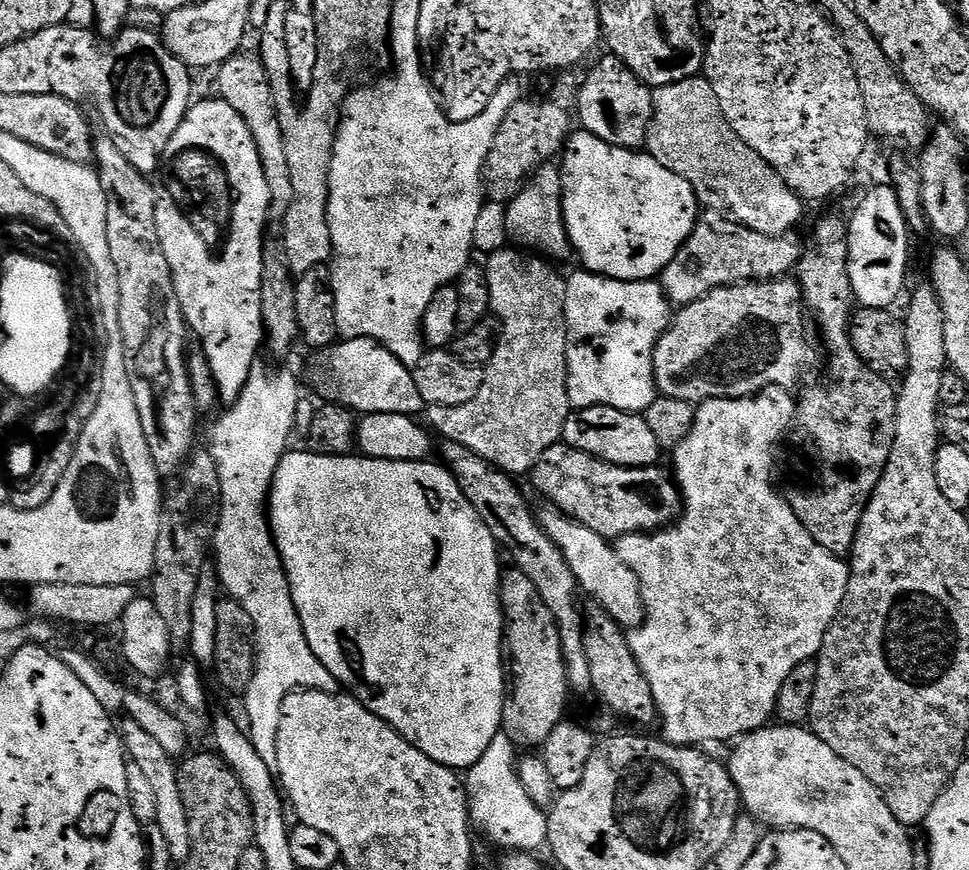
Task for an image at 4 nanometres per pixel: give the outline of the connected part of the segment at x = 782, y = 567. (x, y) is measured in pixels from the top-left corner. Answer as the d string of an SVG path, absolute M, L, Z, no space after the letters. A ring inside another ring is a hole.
M771 387L765 388L763 392L757 392L754 396L744 396L741 400L700 401L696 409L696 421L690 430L690 434L686 434L686 438L682 438L682 442L678 442L678 446L671 449L670 452L670 456L672 456L670 468L674 473L676 483L680 485L680 498L682 501L680 519L675 524L660 529L659 532L632 532L628 536L621 536L619 540L615 541L614 547L618 558L622 558L622 562L626 562L630 566L630 570L634 570L634 574L638 578L640 589L644 595L644 623L638 628L631 629L630 635L628 636L628 645L638 662L638 666L642 666L642 672L646 674L646 680L650 682L650 690L654 694L654 702L656 703L658 724L659 727L664 727L662 736L669 744L675 744L677 746L704 746L707 740L729 740L729 742L732 742L749 732L755 732L757 728L765 727L773 719L776 711L778 690L782 690L782 682L786 682L786 674L790 674L790 670L794 670L794 666L798 666L810 658L819 657L820 647L824 645L824 636L828 632L828 627L836 621L837 616L840 615L840 608L844 605L844 596L848 593L849 565L841 557L835 556L833 552L826 550L822 546L818 546L818 542L814 542L810 530L806 530L806 526L802 526L798 514L794 514L794 510L788 505L787 500L784 499L778 484L772 481L772 467L776 464L776 447L779 446L780 439L787 432L789 435L790 429L793 427L796 419L796 400L792 395L793 393L791 391Z

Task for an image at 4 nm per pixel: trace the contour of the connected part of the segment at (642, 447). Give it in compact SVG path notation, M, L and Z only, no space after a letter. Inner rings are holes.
M606 406L578 408L568 413L562 437L568 448L590 454L599 460L623 468L645 468L650 464L659 465L662 449L658 438L646 426L643 415L623 412Z

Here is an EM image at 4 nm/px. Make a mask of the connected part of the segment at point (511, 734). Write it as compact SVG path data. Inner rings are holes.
M504 566L500 570L500 605L504 607L504 675L506 677L506 687L504 689L504 701L502 703L502 732L507 736L507 738L515 745L515 747L521 748L532 748L528 750L534 750L534 747L543 747L545 741L548 740L550 734L554 734L554 726L565 723L566 716L564 716L564 711L568 708L568 696L570 697L570 689L568 687L568 671L566 670L566 662L564 661L564 655L562 654L562 638L558 634L558 622L554 618L553 612L550 610L550 606L546 606L546 602L542 602L542 594L538 594L538 586L534 586L534 582L530 582L530 578L526 578L526 574L522 574L522 570L515 566Z

